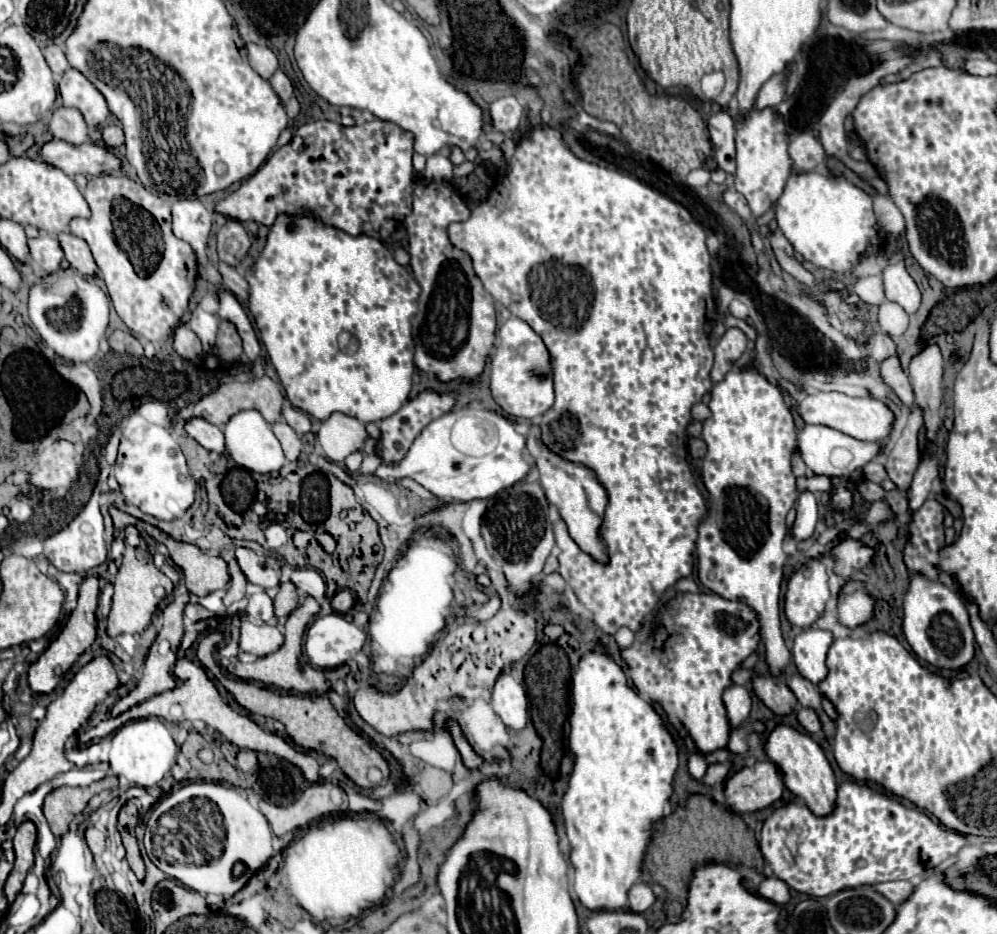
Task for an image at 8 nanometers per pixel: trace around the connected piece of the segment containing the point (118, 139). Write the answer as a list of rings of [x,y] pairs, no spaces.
[[[119,125],[105,127],[101,135],[103,135],[103,141],[105,141],[105,147],[109,147],[109,149],[119,149],[123,145],[123,141],[125,141],[123,129]]]

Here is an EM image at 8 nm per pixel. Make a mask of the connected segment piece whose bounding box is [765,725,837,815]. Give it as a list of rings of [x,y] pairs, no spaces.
[[[779,725],[767,737],[765,749],[769,759],[777,763],[787,789],[797,795],[809,807],[809,811],[815,815],[829,815],[829,811],[833,811],[833,803],[837,801],[837,779],[823,749],[809,735],[799,733],[787,725]]]

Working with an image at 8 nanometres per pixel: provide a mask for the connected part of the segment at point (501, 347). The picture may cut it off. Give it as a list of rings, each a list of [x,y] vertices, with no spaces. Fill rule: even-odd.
[[[507,319],[497,331],[497,349],[491,357],[491,393],[495,403],[509,415],[537,419],[553,405],[551,359],[541,337],[521,319]]]

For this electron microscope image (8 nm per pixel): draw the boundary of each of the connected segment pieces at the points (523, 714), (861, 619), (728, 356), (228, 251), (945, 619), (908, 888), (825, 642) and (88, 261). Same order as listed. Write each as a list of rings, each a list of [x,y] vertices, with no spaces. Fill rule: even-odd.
[[[509,669],[501,671],[501,675],[497,677],[491,703],[495,713],[507,727],[519,731],[527,725],[527,695],[523,685],[511,675]]]
[[[855,589],[853,593],[845,593],[843,601],[837,605],[837,621],[847,627],[855,629],[859,625],[869,623],[875,617],[875,597],[865,589]]]
[[[731,327],[725,331],[725,335],[719,339],[715,345],[715,365],[711,369],[711,379],[713,383],[721,381],[725,373],[731,369],[731,365],[745,353],[747,349],[747,337],[741,329]]]
[[[229,219],[223,227],[217,229],[217,253],[219,259],[227,265],[235,265],[237,259],[243,259],[249,247],[251,239],[239,221]]]
[[[911,575],[911,585],[903,601],[903,633],[913,653],[933,667],[957,671],[975,655],[975,633],[961,597],[943,583],[931,583],[923,575]]]
[[[891,881],[891,883],[879,883],[875,885],[875,889],[887,897],[895,907],[899,907],[905,899],[909,899],[909,895],[913,893],[913,883],[911,881]]]
[[[803,629],[793,639],[793,659],[801,677],[809,679],[813,685],[827,677],[825,657],[833,643],[831,631],[823,629]]]
[[[59,233],[57,239],[59,239],[59,245],[61,245],[63,253],[65,253],[65,259],[69,261],[69,265],[73,269],[77,269],[79,273],[89,275],[89,277],[97,275],[99,267],[97,267],[93,255],[91,255],[89,245],[83,239],[79,239],[79,237],[71,235],[71,233]]]

